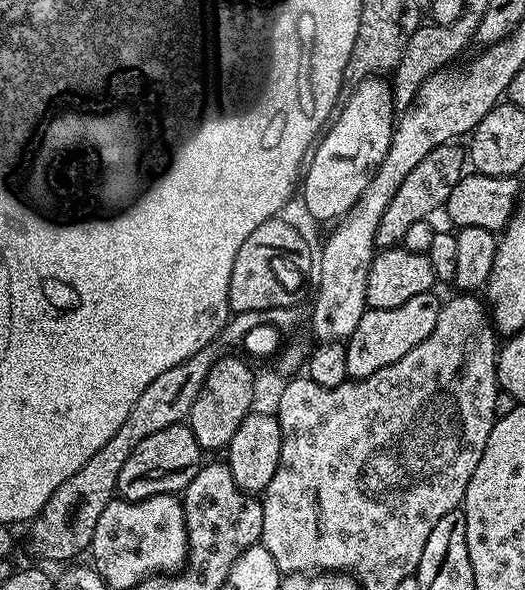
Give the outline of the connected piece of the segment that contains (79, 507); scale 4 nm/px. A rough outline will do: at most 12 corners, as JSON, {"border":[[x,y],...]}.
{"border":[[214,344],[141,391],[117,435],[29,525],[51,561],[90,550],[125,459],[188,420]]}

